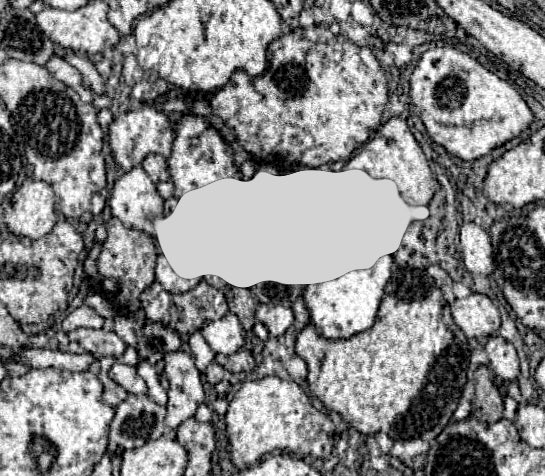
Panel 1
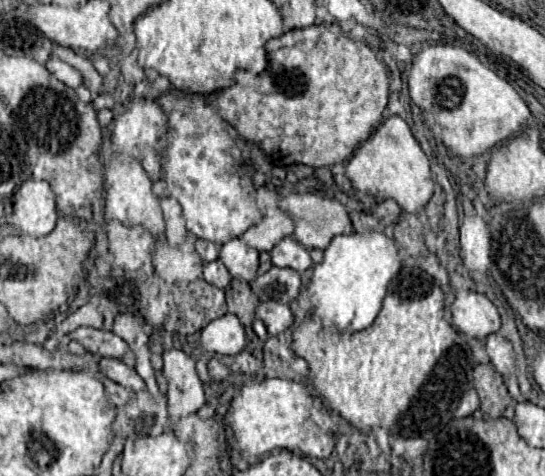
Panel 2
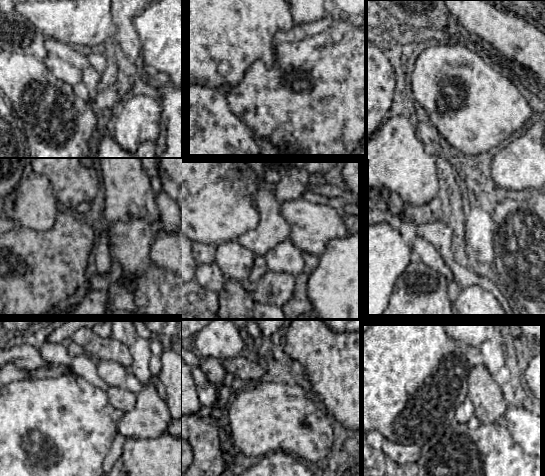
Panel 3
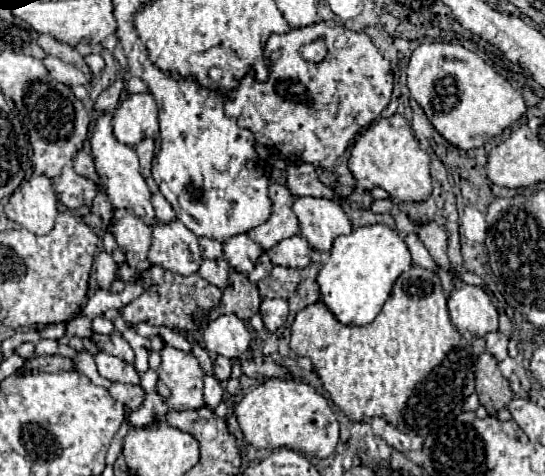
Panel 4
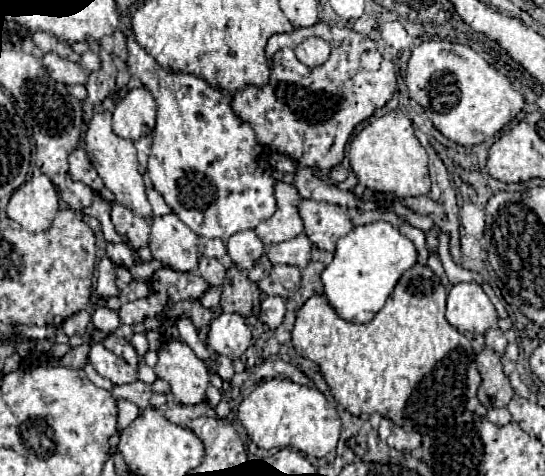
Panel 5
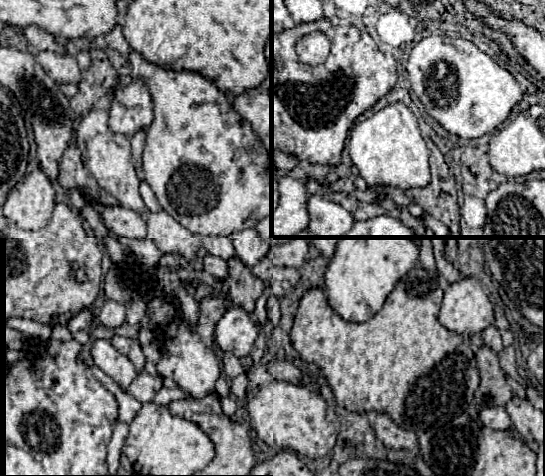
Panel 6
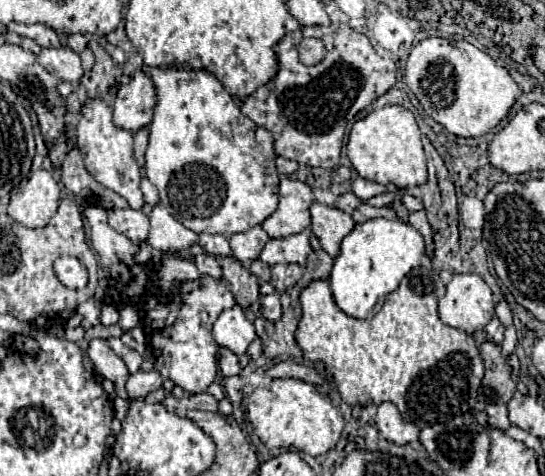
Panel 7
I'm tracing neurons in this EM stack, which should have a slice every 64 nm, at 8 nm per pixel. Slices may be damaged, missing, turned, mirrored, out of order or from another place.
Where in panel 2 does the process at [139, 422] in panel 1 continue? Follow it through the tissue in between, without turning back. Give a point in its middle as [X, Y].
[147, 415]

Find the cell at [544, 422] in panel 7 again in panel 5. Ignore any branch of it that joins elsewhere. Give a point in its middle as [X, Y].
[529, 415]

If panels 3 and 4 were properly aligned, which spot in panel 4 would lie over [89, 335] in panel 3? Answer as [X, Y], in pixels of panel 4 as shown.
[90, 331]

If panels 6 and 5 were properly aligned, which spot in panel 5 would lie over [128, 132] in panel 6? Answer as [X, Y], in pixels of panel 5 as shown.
[132, 132]

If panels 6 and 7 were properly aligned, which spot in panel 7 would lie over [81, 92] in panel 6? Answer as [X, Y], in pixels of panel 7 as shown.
[85, 92]

